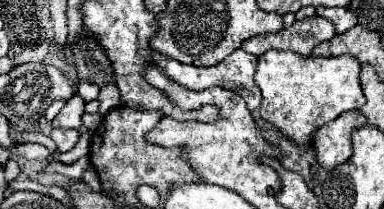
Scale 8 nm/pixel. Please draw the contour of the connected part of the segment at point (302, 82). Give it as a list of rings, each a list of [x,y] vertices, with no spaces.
[[[266,51],[258,57],[258,67],[254,75],[256,85],[262,91],[262,105],[260,115],[262,119],[274,123],[282,135],[288,135],[300,145],[308,145],[312,141],[314,131],[342,115],[350,109],[360,109],[364,105],[364,93],[360,87],[360,63],[352,55],[340,55],[340,57],[302,57],[292,51]]]

